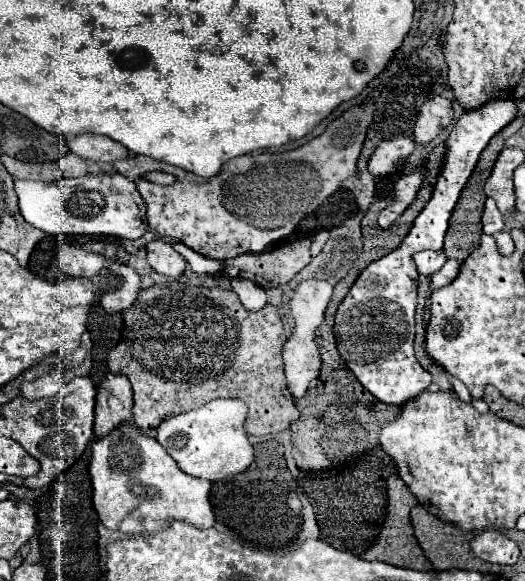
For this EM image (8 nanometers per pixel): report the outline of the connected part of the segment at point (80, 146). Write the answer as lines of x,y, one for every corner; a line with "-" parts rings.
89,132
67,138
67,146
71,154
77,154
91,162
113,162
121,160
121,156
129,156
129,152
121,144
115,144
107,136

